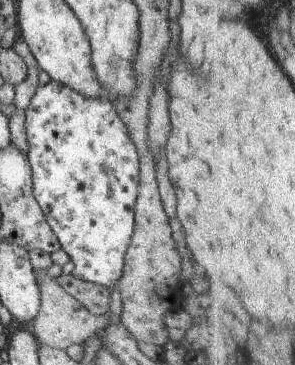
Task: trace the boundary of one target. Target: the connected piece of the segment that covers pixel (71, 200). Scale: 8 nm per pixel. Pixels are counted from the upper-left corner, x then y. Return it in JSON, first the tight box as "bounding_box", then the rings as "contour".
{"bounding_box":[25,80,141,288],"contour":[[[52,80],[47,85],[38,86],[25,113],[30,144],[27,157],[32,170],[34,197],[62,249],[75,266],[71,274],[82,281],[113,288],[118,285],[125,269],[125,253],[133,234],[141,172],[140,155],[128,135],[127,127],[107,93],[99,98],[89,98]]]}

